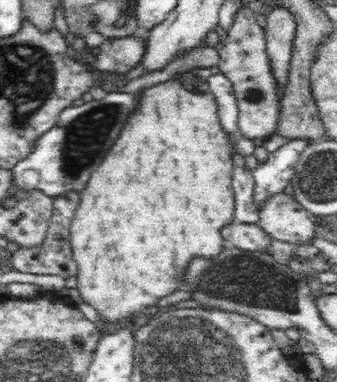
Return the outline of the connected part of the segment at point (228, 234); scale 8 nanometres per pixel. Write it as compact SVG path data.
M233 222L222 230L228 245L250 252L269 252L272 236L257 224Z

